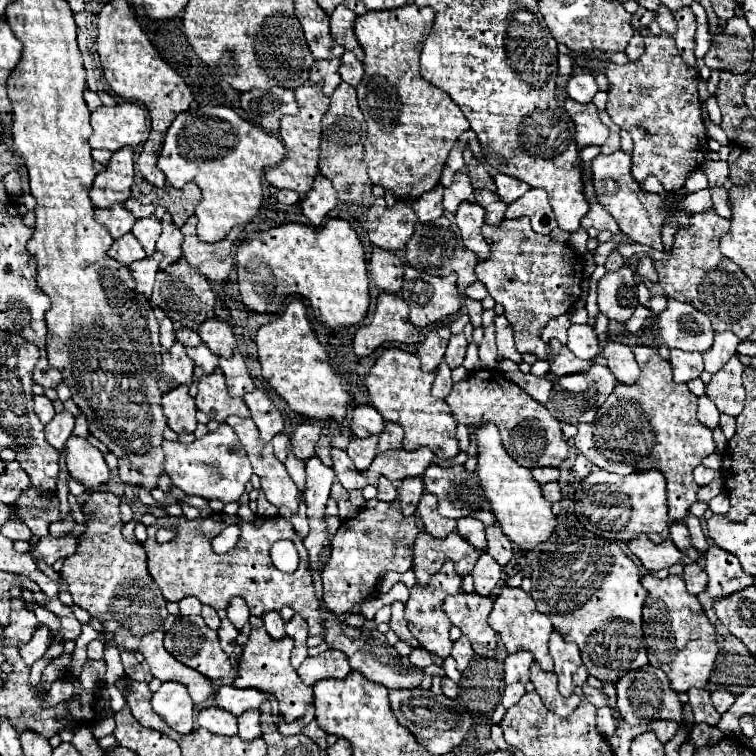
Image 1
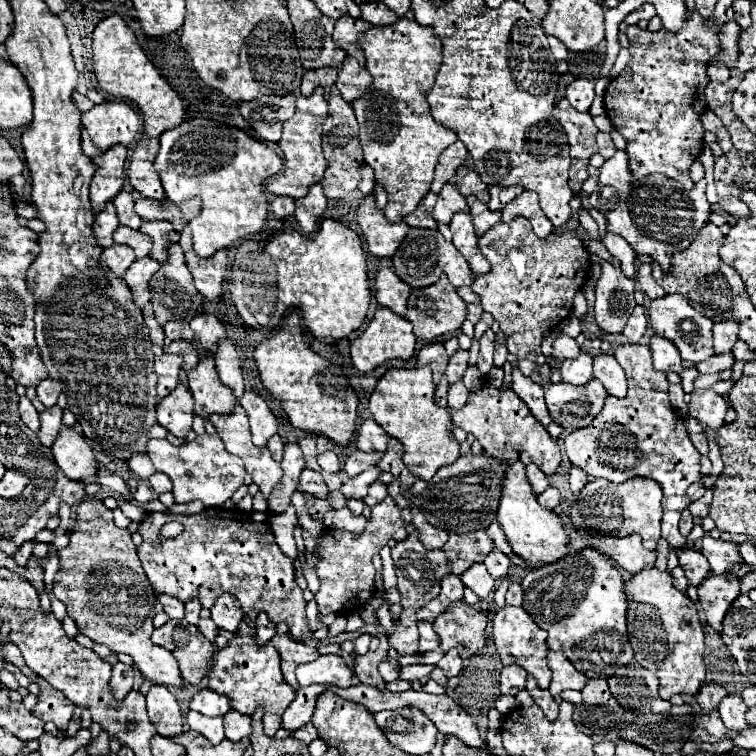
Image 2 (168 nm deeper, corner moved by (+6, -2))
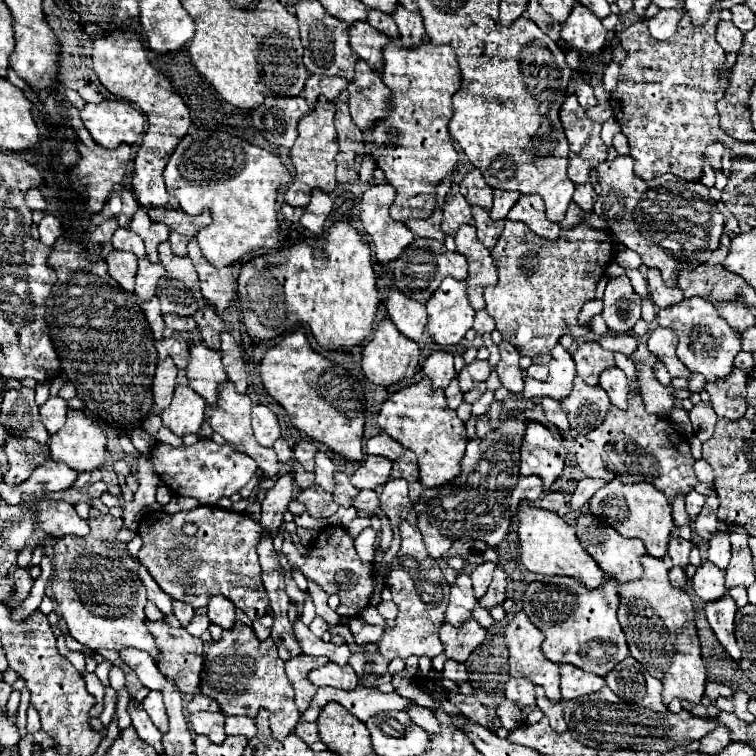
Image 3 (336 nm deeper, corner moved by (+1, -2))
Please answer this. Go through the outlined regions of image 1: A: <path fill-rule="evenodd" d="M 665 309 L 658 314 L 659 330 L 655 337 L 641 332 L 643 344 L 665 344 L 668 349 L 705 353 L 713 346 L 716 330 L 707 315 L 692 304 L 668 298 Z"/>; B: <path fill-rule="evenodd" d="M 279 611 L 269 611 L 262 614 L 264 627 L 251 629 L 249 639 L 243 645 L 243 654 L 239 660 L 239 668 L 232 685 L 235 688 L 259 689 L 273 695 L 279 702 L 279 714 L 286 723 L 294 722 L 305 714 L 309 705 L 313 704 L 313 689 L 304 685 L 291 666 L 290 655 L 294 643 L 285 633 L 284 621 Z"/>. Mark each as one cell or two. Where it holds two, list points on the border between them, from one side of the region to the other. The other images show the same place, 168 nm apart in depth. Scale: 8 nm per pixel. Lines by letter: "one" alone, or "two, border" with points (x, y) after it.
A: one
B: two, border (264, 627), (263, 629), (273, 639), (280, 639), (286, 635)

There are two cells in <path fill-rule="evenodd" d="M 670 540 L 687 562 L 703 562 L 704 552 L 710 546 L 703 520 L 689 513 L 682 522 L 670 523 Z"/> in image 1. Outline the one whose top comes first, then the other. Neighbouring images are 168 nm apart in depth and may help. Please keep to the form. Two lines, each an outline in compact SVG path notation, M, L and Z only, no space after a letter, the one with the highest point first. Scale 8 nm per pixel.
M686 514L682 523L687 526L691 537L691 542L695 546L696 550L700 553L704 553L710 546L710 541L706 537L705 526L703 520L693 516L693 514Z
M682 522L670 523L670 540L683 553L687 562L703 562L704 553L696 550L691 542L689 530Z

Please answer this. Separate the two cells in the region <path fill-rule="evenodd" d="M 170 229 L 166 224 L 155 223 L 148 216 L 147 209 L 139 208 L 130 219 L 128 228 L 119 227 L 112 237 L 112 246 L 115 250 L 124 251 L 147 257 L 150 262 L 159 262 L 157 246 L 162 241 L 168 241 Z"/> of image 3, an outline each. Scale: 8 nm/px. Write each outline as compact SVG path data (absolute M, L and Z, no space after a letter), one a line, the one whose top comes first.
M140 207L131 217L128 228L142 238L147 259L153 263L159 262L157 246L162 241L168 241L170 234L166 224L155 223L148 216L147 209Z
M119 227L112 237L112 246L115 250L124 251L136 255L136 257L146 257L145 245L138 234L134 234L129 228Z

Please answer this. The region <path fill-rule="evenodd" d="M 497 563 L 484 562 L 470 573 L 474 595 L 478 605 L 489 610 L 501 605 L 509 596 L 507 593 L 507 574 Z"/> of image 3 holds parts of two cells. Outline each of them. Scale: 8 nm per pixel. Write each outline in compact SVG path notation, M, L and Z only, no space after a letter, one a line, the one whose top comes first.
M484 562L470 573L471 582L473 582L474 595L477 599L486 594L492 583L493 574L497 570L497 563Z
M497 567L493 574L492 583L488 588L486 594L482 598L477 599L478 605L481 605L482 608L489 610L495 606L501 605L505 599L509 596L507 593L507 583L508 578L507 574L502 570L503 568Z

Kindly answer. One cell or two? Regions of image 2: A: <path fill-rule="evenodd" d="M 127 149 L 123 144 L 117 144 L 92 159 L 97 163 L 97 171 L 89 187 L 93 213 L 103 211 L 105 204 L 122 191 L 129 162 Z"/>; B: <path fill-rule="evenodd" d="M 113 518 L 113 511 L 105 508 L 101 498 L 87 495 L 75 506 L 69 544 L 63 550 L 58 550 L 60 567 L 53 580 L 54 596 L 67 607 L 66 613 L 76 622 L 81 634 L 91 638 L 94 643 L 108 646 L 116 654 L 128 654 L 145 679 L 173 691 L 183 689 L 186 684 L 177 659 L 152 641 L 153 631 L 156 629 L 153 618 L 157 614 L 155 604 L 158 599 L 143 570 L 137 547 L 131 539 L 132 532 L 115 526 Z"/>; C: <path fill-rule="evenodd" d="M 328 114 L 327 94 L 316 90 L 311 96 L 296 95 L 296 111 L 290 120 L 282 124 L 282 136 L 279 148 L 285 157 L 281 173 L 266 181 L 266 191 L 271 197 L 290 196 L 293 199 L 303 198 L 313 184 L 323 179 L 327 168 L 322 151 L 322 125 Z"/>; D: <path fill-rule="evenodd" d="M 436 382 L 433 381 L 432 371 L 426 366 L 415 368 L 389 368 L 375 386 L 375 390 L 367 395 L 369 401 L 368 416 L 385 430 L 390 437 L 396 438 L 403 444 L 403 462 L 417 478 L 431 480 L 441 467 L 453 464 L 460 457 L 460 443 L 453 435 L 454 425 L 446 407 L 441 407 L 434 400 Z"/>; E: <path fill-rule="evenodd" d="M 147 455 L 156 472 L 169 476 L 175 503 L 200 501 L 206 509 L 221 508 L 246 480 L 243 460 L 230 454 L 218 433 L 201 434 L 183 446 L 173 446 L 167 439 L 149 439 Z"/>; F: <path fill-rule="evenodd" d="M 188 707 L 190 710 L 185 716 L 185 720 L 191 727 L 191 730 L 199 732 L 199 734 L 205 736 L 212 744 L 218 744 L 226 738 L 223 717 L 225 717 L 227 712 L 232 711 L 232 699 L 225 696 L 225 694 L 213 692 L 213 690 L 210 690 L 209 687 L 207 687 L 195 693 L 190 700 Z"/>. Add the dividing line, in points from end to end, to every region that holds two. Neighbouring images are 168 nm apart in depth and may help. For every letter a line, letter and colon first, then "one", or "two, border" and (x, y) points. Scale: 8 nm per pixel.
A: one
B: one
C: one
D: one
E: one
F: two, border (190, 709), (195, 709), (206, 715), (222, 717)

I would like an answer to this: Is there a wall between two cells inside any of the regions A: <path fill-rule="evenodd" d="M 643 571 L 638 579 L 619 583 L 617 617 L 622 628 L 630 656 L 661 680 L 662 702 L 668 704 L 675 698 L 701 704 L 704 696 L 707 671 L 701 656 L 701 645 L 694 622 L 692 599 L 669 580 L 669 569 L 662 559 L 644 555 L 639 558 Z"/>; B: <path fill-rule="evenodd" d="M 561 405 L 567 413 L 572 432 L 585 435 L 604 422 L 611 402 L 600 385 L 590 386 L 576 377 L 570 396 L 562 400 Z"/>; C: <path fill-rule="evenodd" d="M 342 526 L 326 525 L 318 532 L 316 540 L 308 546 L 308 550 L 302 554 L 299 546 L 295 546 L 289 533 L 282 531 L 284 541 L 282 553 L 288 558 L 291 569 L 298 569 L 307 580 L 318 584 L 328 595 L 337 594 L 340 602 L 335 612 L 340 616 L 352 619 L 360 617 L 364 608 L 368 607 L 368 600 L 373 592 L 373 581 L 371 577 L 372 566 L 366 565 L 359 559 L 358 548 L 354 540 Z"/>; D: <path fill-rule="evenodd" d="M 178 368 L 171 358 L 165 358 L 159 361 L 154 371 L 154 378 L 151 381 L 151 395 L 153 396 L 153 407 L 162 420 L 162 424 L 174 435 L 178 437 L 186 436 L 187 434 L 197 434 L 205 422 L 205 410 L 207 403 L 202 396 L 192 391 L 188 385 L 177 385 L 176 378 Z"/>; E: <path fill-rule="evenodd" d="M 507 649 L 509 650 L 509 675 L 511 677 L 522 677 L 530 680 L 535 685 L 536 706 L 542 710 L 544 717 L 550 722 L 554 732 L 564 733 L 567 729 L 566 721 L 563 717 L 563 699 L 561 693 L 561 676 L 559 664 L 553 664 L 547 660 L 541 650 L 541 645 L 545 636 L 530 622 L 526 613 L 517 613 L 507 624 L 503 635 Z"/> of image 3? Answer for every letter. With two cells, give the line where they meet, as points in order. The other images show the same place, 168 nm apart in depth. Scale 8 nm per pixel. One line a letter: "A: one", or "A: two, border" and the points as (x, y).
A: one
B: one
C: one
D: two, border (177, 385), (168, 405), (159, 412)
E: two, border (535, 687), (539, 686), (551, 701), (562, 701)

